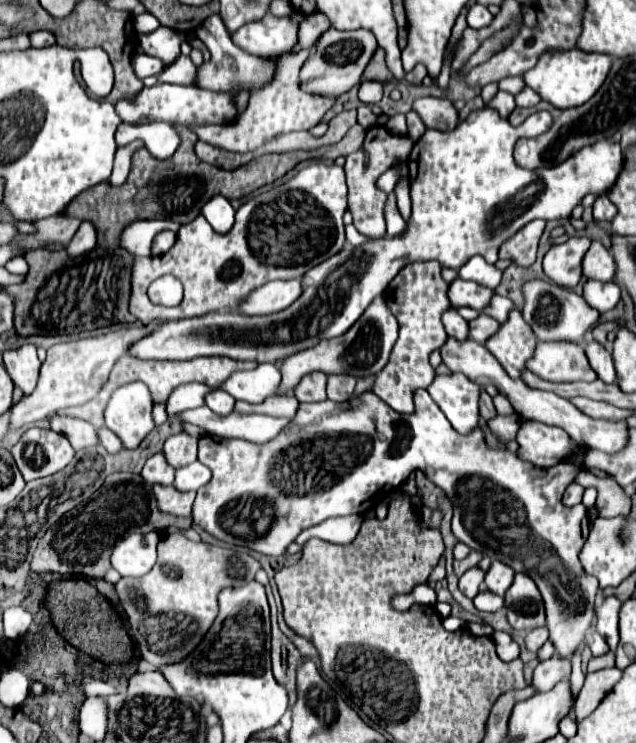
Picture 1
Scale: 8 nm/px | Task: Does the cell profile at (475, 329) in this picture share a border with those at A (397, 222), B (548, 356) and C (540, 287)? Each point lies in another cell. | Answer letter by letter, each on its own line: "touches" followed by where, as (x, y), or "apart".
A: apart
B: apart
C: apart

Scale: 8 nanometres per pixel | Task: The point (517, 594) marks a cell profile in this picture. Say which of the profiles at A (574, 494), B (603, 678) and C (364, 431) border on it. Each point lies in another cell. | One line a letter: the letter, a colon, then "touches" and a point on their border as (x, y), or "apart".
A: apart
B: apart
C: touches (539, 592)

